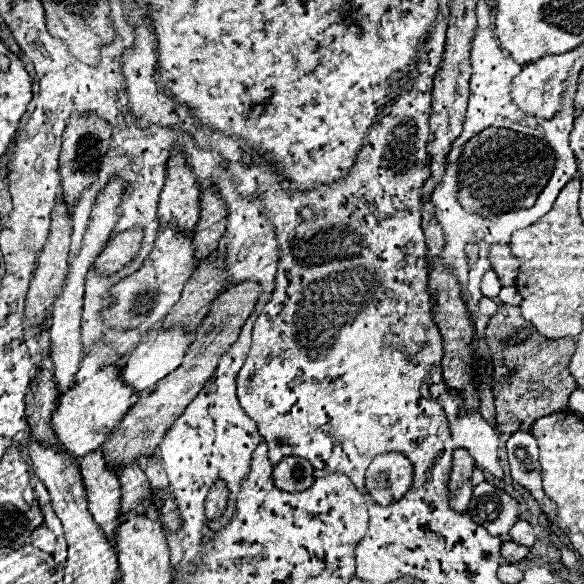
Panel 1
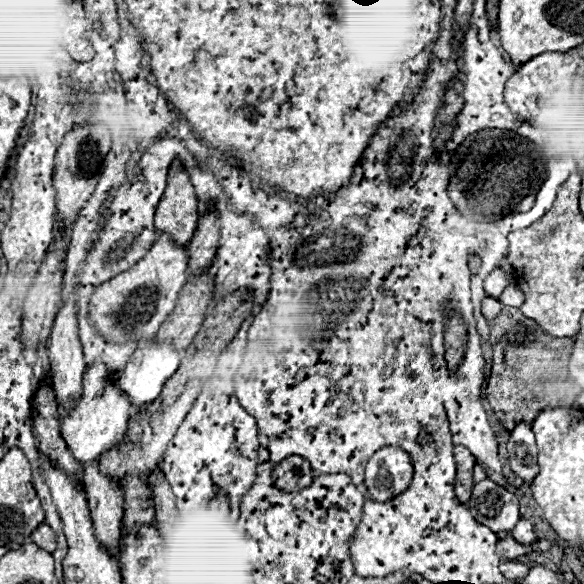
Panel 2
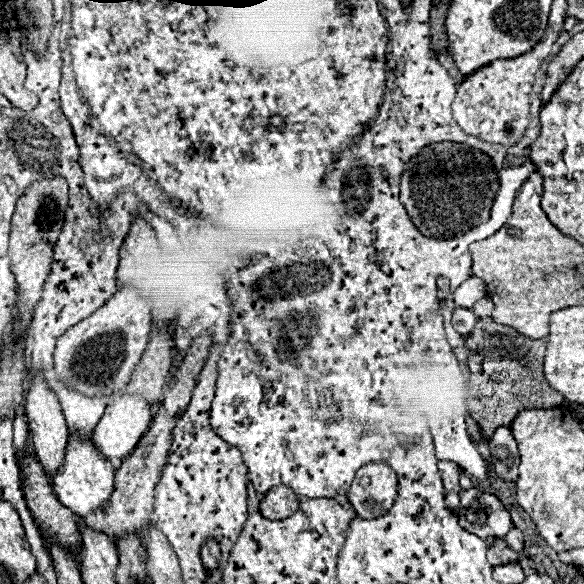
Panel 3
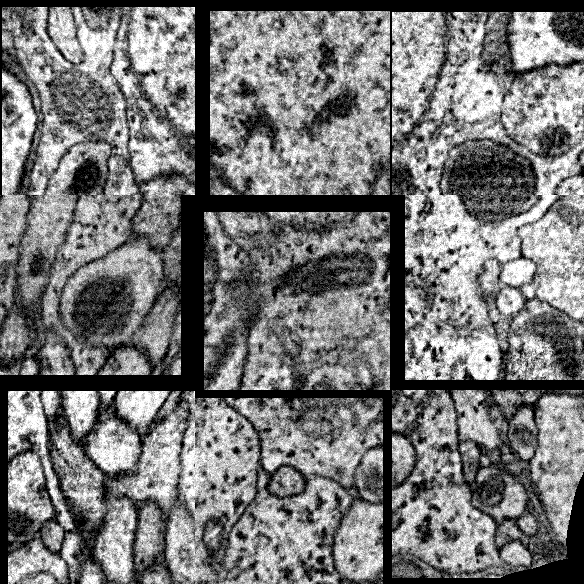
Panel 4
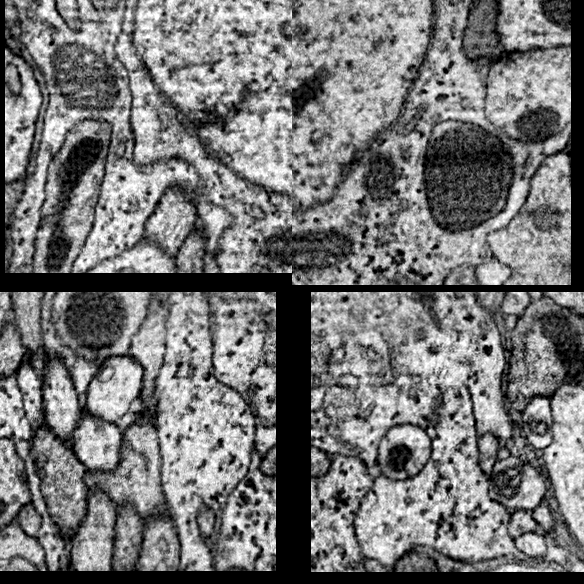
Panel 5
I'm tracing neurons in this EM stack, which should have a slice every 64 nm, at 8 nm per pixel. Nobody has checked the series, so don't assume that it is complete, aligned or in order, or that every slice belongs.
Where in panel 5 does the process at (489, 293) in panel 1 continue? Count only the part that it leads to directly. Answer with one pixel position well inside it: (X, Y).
(492, 275)

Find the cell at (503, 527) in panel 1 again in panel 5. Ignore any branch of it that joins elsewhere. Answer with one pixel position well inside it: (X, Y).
(515, 485)

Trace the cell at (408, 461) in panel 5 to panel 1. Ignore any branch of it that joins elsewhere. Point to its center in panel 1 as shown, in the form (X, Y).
(388, 478)

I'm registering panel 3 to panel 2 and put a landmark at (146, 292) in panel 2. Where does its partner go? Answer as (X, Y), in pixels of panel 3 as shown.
(117, 335)

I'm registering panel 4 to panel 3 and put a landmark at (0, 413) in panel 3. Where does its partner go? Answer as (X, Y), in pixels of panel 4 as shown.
(9, 344)

